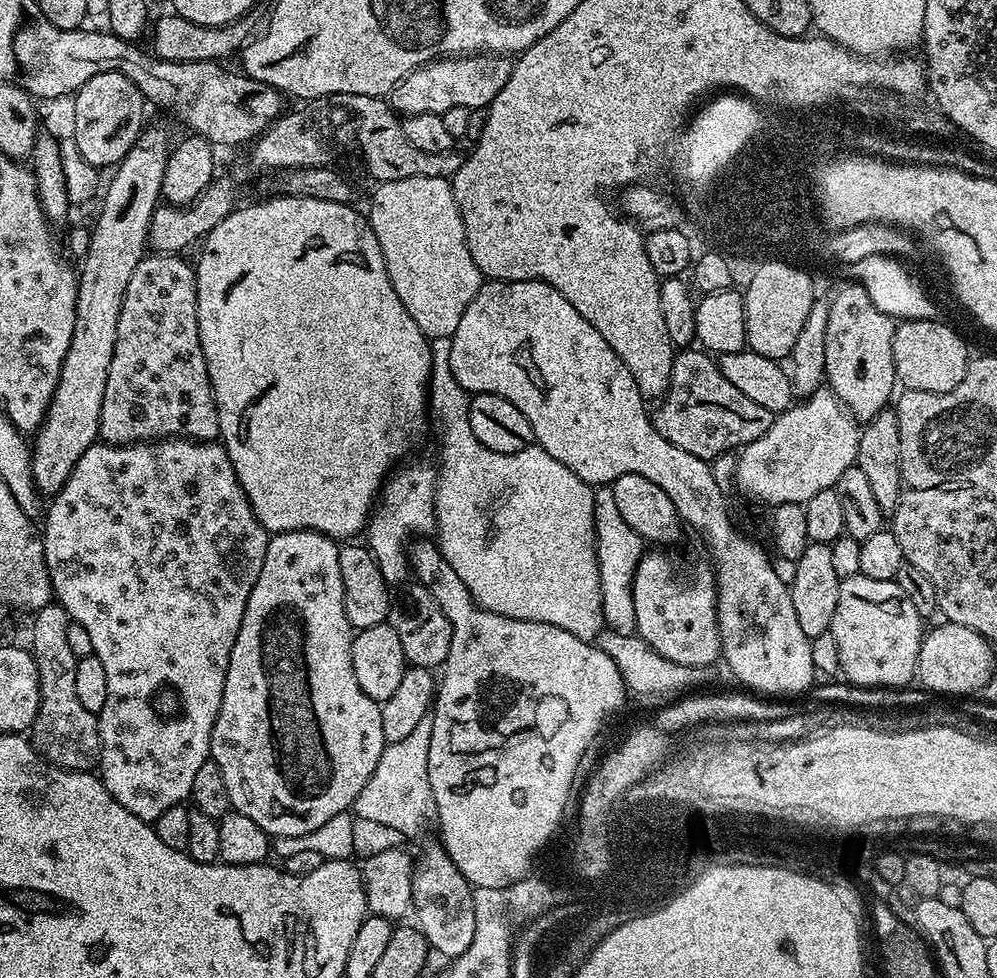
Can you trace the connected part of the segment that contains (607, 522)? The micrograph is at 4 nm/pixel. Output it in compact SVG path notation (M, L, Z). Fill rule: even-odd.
M610 486L596 488L594 494L594 530L596 531L596 561L602 590L602 614L606 628L622 635L633 635L636 630L632 583L638 562L646 551L646 541L622 518L614 503L614 490Z

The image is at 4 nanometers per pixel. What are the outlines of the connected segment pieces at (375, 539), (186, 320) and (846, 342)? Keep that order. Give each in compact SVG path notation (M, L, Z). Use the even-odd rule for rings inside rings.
M407 464L397 467L389 475L366 525L366 546L372 551L378 570L382 570L382 578L386 578L389 586L396 586L410 576L410 556L406 551L409 541L436 531L434 498L437 469L428 464Z
M148 254L138 262L130 282L126 286L126 298L122 298L122 314L118 318L118 338L114 342L114 358L110 358L110 374L106 374L106 394L102 394L102 414L100 415L99 439L106 444L142 444L165 438L183 438L212 442L219 437L220 423L216 413L216 403L212 397L210 378L206 370L206 358L202 354L202 342L198 338L198 318L196 317L196 274L191 263L180 260L176 254Z
M853 282L845 285L837 290L836 297L831 297L828 305L830 319L826 322L824 374L827 387L832 389L841 404L857 421L867 422L889 407L898 388L894 370L897 321L874 306L863 286Z

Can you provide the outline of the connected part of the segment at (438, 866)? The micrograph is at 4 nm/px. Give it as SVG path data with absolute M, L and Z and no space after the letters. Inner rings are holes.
M434 844L415 863L411 900L416 924L426 937L429 947L453 960L468 950L476 930L474 890L461 871L453 864L443 845Z

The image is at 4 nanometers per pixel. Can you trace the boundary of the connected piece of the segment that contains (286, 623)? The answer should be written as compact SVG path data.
M294 530L275 533L266 546L266 562L262 562L262 574L258 574L258 582L254 582L254 590L250 590L246 614L242 614L242 626L238 630L238 638L234 638L234 650L230 650L222 702L210 738L210 759L216 763L218 770L222 770L222 782L226 782L226 794L230 794L232 808L246 814L246 818L251 818L253 822L258 822L258 826L262 826L262 830L266 830L272 838L310 834L334 815L349 811L358 798L359 791L366 786L367 780L378 766L386 745L382 734L380 704L362 694L362 686L358 686L358 678L354 678L354 629L346 618L342 570L338 570L339 553L337 541L323 536L321 532Z

